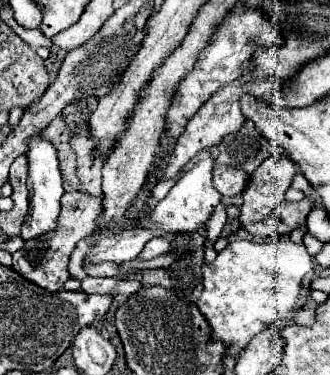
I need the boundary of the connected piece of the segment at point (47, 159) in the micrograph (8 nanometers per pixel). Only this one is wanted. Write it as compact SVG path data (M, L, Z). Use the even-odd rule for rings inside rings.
M35 136L29 140L29 178L27 178L27 188L29 188L29 212L25 216L25 224L21 226L21 238L37 238L45 232L51 232L51 228L57 228L57 216L59 216L59 200L63 196L63 180L59 172L59 162L57 154L51 142L43 140L41 136Z

